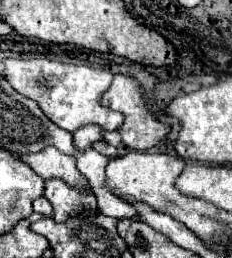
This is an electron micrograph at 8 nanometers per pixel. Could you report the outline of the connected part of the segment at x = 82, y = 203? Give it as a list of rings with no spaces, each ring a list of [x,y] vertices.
[[[47,180],[45,182],[45,198],[53,206],[53,218],[57,222],[65,222],[67,218],[85,218],[97,212],[95,196],[89,192],[81,192],[77,188],[69,188],[63,180]]]

